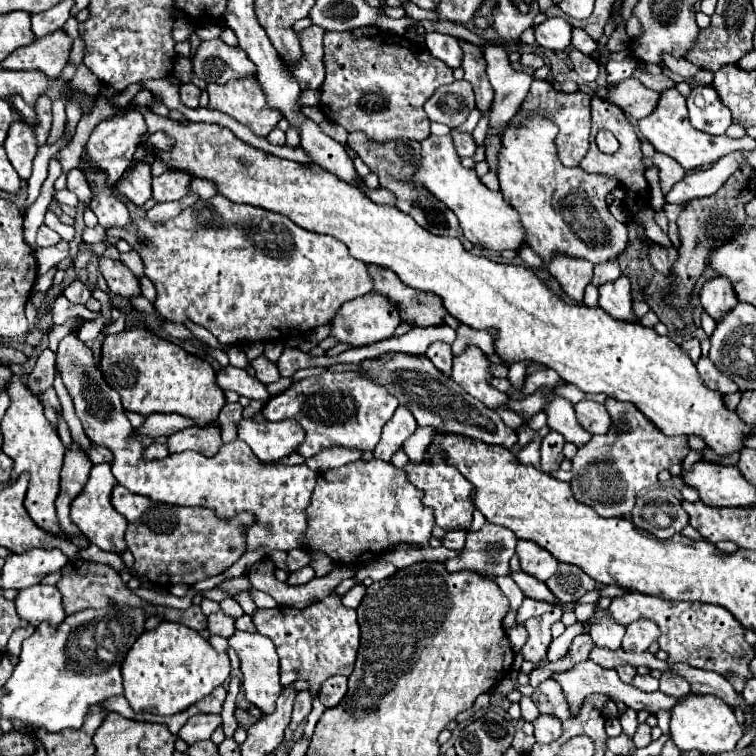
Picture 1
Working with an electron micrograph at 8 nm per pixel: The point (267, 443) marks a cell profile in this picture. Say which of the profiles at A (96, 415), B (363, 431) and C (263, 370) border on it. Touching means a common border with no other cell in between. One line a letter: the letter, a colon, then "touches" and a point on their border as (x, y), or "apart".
A: touches (254, 452)
B: touches (296, 423)
C: apart

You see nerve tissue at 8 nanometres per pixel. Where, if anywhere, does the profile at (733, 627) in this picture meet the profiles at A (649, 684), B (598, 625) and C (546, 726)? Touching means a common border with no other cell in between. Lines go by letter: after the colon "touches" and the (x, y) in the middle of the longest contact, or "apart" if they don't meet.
A: apart
B: touches (613, 619)
C: apart

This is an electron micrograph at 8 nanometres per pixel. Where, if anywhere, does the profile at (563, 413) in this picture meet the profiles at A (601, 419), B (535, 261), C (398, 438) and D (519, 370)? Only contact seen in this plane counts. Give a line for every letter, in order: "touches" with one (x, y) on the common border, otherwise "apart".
A: touches (579, 422)
B: apart
C: apart
D: apart

